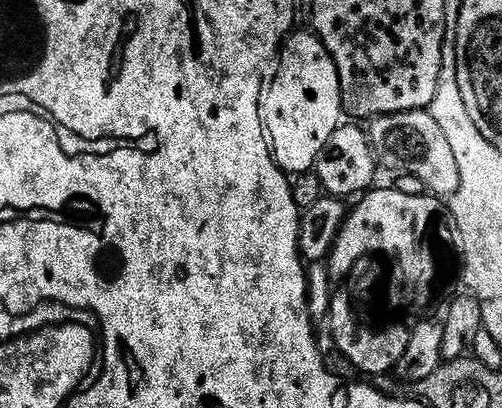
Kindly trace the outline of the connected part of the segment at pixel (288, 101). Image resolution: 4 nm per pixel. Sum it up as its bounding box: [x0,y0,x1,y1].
[261,34,343,177]

